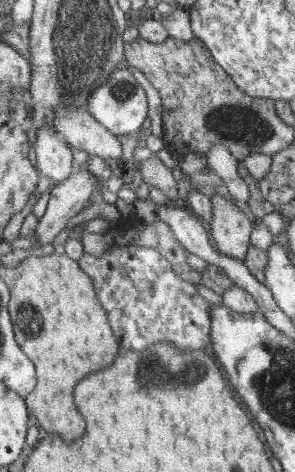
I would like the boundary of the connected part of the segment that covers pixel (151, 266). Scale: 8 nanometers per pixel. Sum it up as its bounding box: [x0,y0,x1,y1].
[79,237,212,352]

